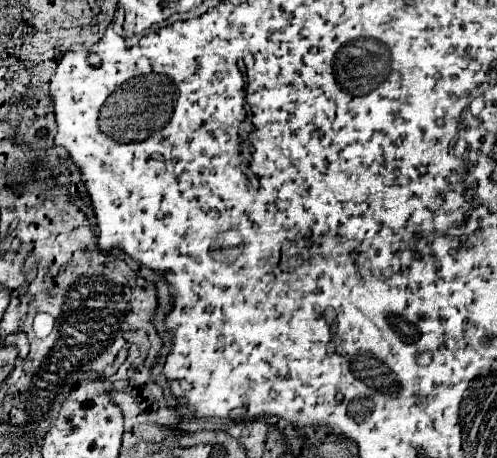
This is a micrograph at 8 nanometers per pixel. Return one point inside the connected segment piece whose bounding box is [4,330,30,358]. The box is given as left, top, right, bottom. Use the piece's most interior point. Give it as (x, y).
(19, 339)

